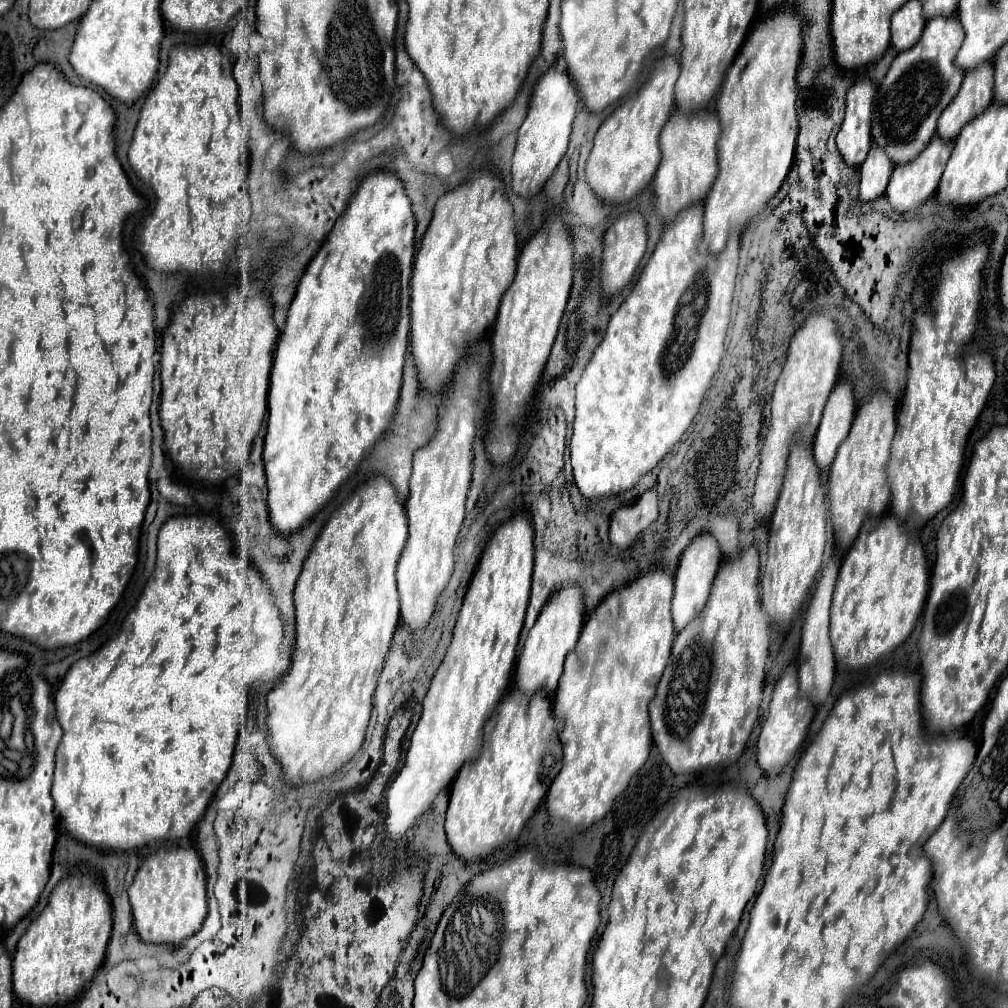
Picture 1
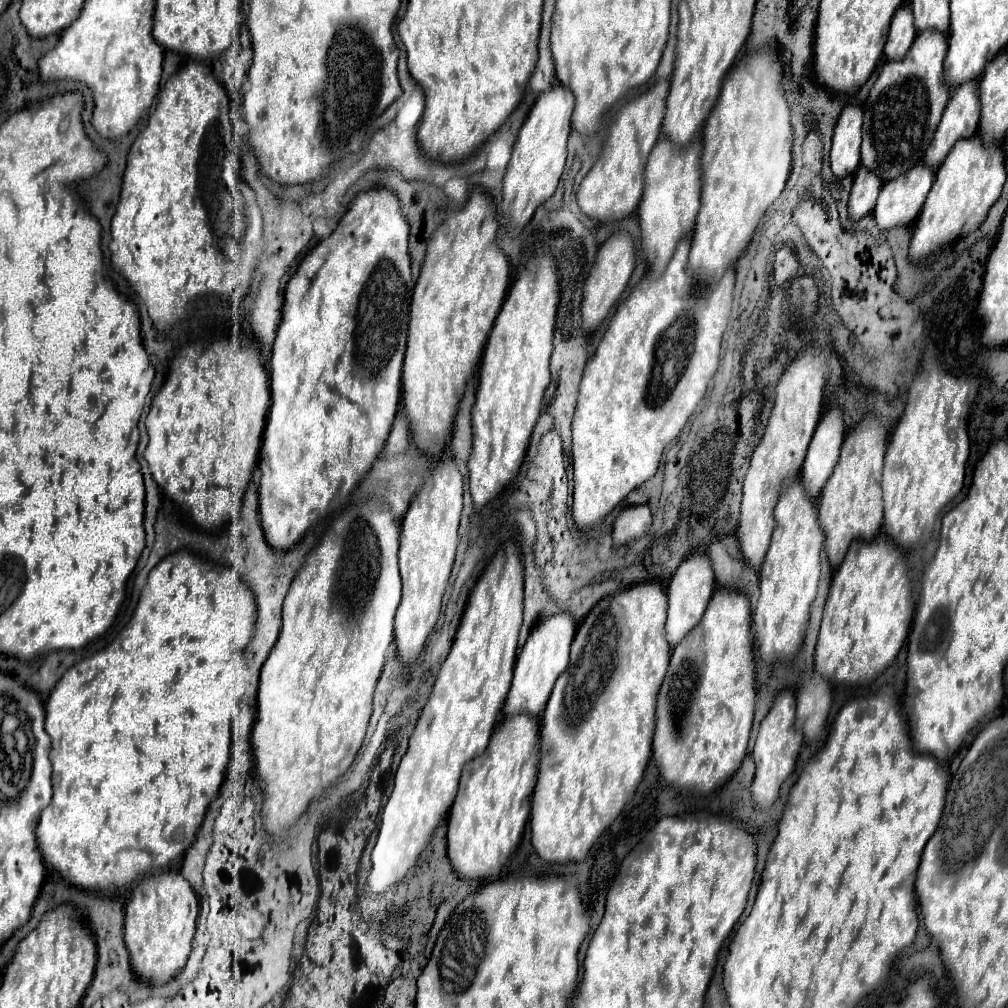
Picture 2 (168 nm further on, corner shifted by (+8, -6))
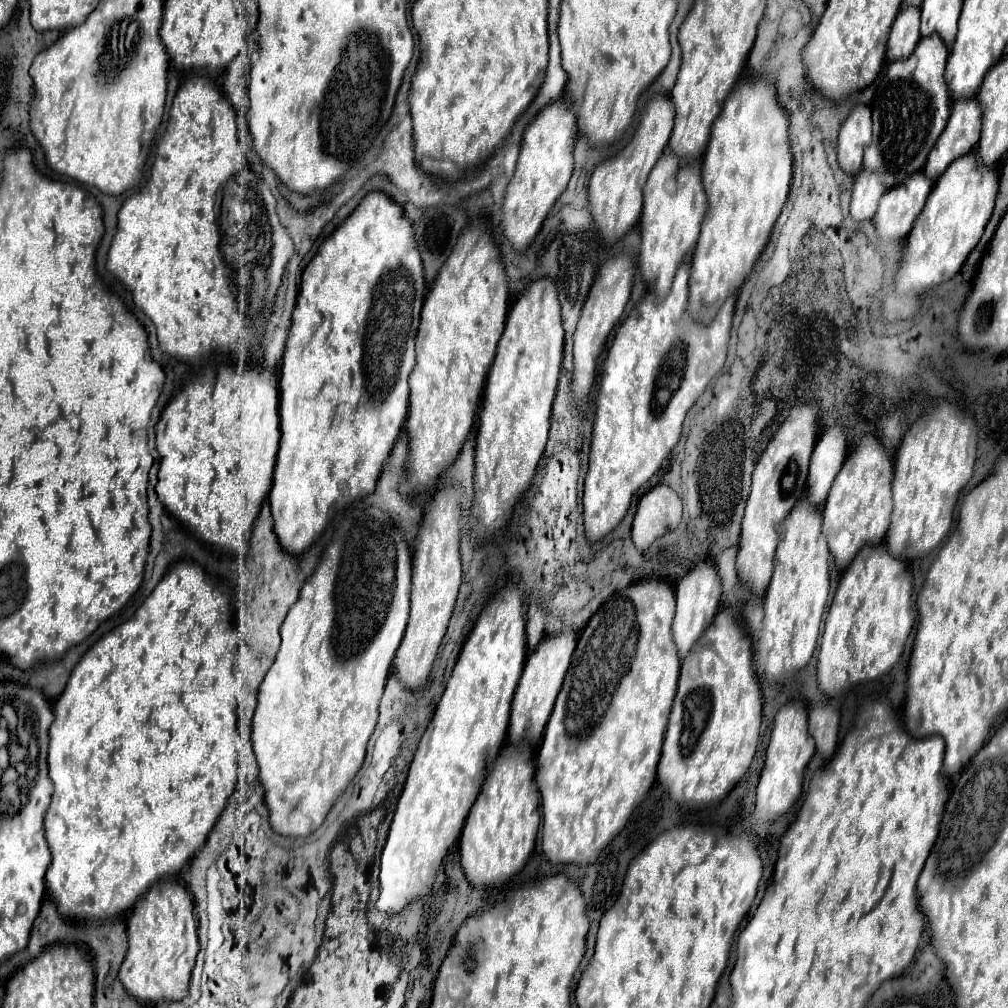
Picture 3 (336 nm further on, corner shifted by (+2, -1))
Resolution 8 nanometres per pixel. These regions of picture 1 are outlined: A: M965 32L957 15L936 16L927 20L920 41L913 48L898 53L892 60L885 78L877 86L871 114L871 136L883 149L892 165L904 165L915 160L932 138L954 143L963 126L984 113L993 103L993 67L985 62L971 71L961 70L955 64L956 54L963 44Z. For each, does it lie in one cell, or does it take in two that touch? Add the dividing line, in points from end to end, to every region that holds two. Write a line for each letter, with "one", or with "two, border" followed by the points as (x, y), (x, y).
A: two, border (965, 71), (955, 96), (937, 117), (935, 136)

